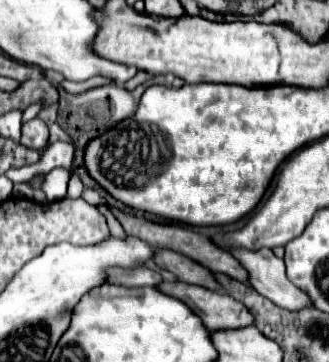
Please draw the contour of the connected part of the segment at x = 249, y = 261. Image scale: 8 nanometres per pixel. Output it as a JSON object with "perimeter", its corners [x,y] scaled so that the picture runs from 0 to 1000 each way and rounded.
{"perimeter":[[[799,685],[781,696],[757,691],[714,691],[708,707],[751,740],[763,790],[842,845],[903,862],[927,856],[945,840],[945,823],[927,818],[915,796],[903,796],[891,779],[878,779],[866,751],[866,724],[842,713],[824,691]]]}

